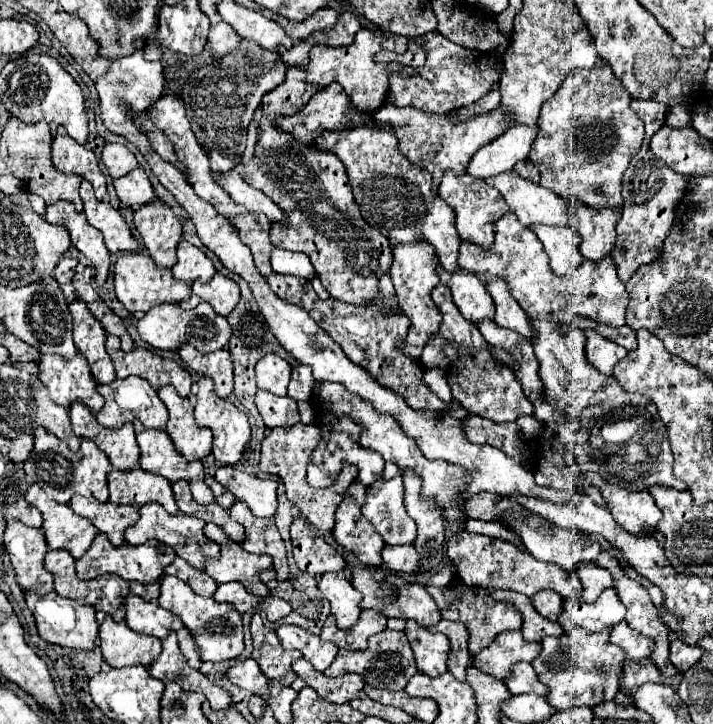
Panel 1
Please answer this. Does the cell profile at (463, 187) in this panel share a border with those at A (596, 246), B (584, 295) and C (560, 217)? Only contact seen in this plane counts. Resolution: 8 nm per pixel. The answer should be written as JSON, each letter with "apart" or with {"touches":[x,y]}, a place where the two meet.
{"A":"apart","B":{"touches":[493,234]},"C":{"touches":[500,193]}}

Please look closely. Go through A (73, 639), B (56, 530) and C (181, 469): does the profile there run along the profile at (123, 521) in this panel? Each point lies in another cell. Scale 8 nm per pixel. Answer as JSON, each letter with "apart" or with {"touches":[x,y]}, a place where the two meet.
{"A":"apart","B":{"touches":[84,517]},"C":"apart"}

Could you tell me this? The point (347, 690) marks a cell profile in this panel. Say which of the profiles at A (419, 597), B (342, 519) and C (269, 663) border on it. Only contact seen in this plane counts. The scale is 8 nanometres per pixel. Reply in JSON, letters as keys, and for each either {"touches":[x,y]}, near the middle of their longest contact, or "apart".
{"A":"apart","B":"apart","C":{"touches":[292,666]}}

